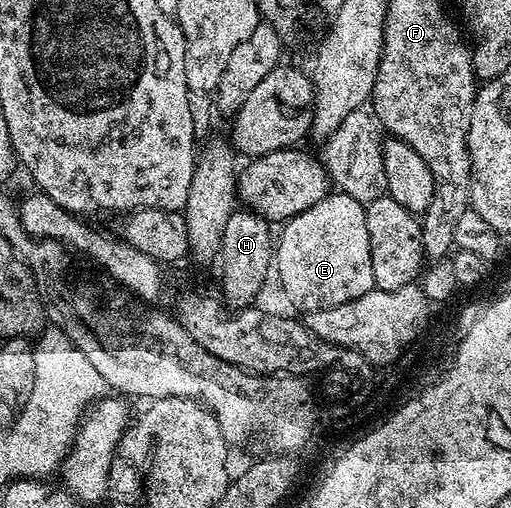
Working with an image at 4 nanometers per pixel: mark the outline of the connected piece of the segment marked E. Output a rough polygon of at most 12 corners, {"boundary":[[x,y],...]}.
{"boundary":[[332,191],[274,241],[301,314],[376,288],[365,206]]}

